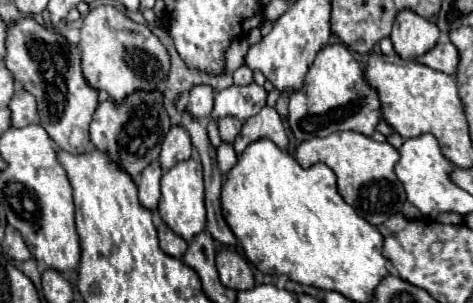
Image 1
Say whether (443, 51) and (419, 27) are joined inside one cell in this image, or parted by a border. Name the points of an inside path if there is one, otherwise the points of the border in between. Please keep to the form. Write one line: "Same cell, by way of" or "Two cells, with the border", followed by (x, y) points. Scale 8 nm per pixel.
Two cells, with the border (416, 59), (418, 56), (421, 56), (422, 54), (428, 52), (428, 50), (431, 50), (436, 45), (436, 42), (439, 42), (443, 38)

